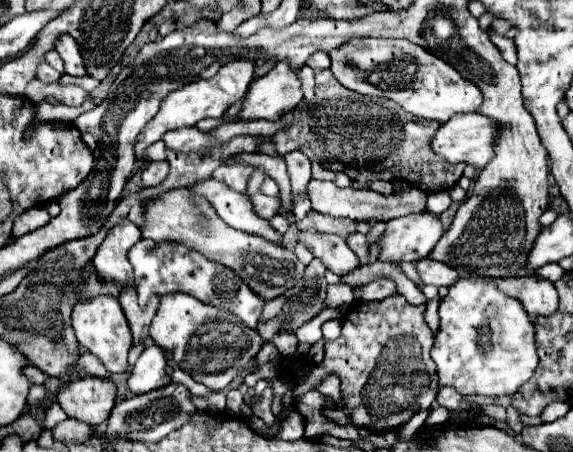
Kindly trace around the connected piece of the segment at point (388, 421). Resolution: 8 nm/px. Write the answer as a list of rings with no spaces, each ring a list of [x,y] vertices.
[[[401,294],[387,296],[379,302],[353,304],[343,316],[341,336],[325,342],[323,362],[313,366],[305,380],[295,382],[285,394],[283,404],[287,410],[279,418],[285,418],[295,408],[297,398],[307,390],[315,390],[327,374],[337,374],[341,378],[341,392],[347,402],[349,420],[357,418],[357,428],[367,428],[369,432],[399,428],[409,422],[415,412],[431,408],[439,392],[439,380],[437,368],[429,356],[433,332],[423,314],[425,304],[413,306]]]

